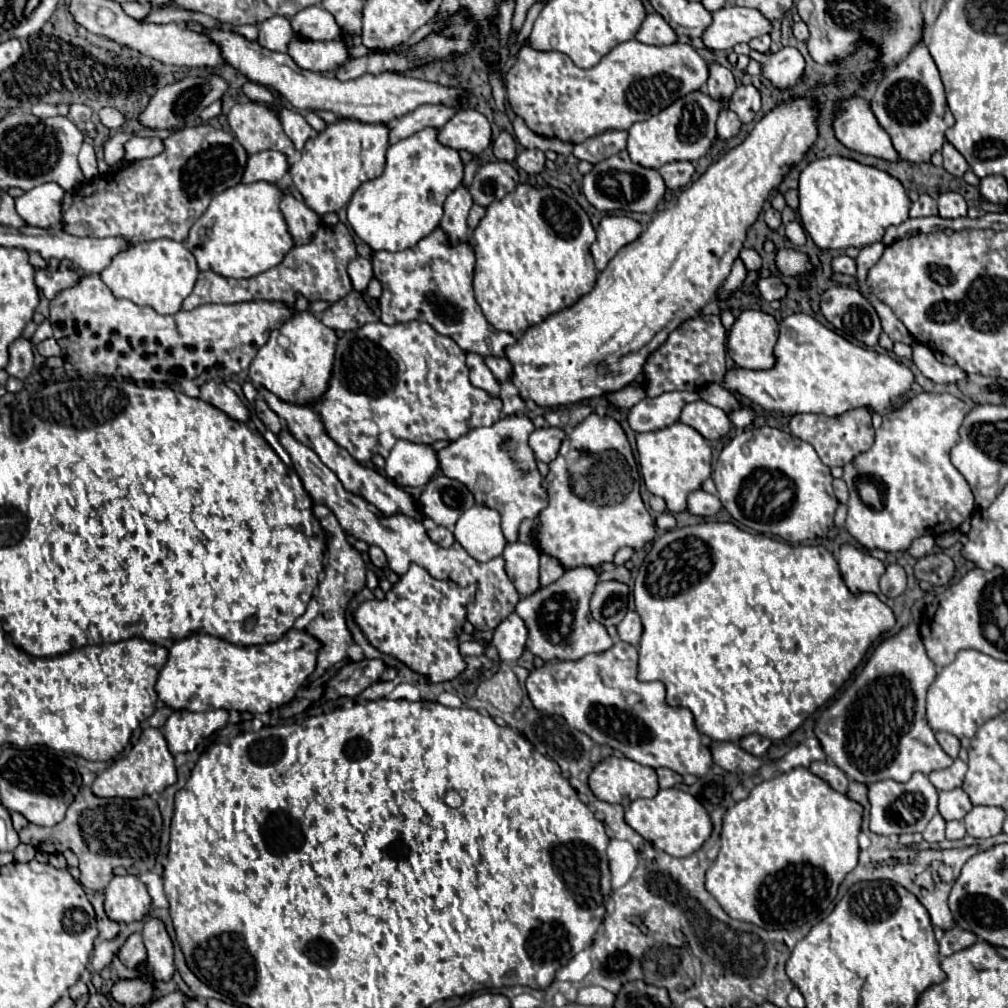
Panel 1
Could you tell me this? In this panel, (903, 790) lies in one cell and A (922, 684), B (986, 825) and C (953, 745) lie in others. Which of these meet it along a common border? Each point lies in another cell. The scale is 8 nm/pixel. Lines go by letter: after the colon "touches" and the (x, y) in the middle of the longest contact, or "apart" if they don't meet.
A: touches (899, 781)
B: apart
C: apart

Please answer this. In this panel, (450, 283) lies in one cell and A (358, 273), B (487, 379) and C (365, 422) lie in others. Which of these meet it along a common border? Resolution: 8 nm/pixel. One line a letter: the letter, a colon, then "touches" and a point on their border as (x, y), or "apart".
A: touches (372, 267)
B: touches (476, 353)
C: touches (431, 327)

